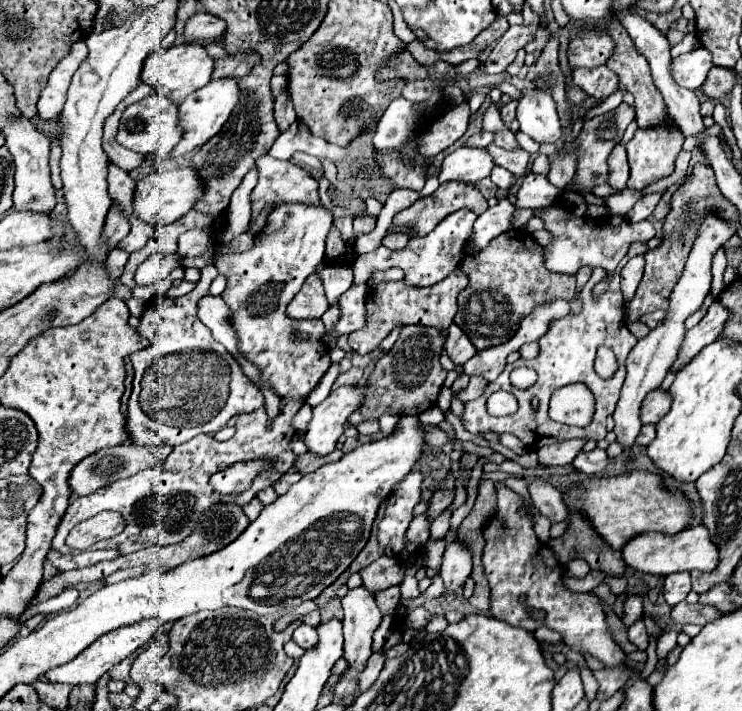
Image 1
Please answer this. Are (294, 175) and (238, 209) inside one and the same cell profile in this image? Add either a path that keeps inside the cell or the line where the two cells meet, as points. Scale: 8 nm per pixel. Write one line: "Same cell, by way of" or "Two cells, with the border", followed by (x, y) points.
Two cells, with the border (252, 219), (250, 195), (253, 191), (253, 188), (255, 188), (255, 186), (257, 185), (259, 177), (258, 168), (255, 167)

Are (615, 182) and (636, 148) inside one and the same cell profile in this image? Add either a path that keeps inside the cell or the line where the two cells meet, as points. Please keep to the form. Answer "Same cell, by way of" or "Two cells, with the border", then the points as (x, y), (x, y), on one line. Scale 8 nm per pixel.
Two cells, with the border (625, 146), (630, 166), (630, 178), (628, 181), (628, 187)

